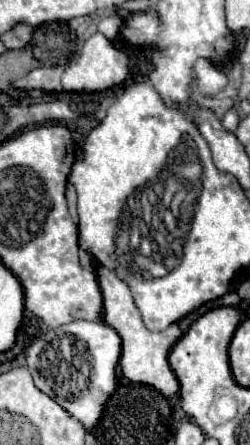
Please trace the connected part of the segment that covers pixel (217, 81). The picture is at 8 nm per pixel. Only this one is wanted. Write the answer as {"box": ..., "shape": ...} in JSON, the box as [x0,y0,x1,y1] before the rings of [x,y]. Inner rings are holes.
{"box":[195,58,227,94],"shape":[[[199,58],[195,64],[195,72],[197,72],[197,84],[201,94],[217,94],[227,84],[225,72],[219,70],[215,64],[211,64],[211,60]]]}

